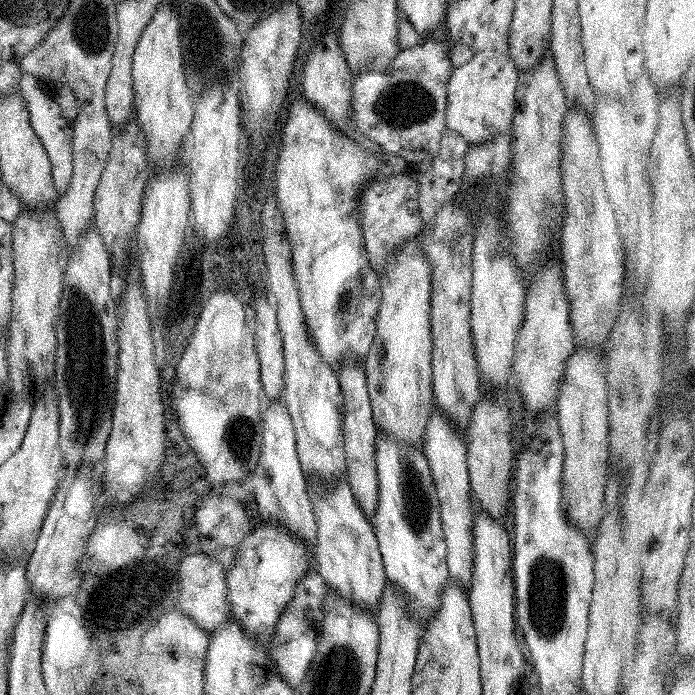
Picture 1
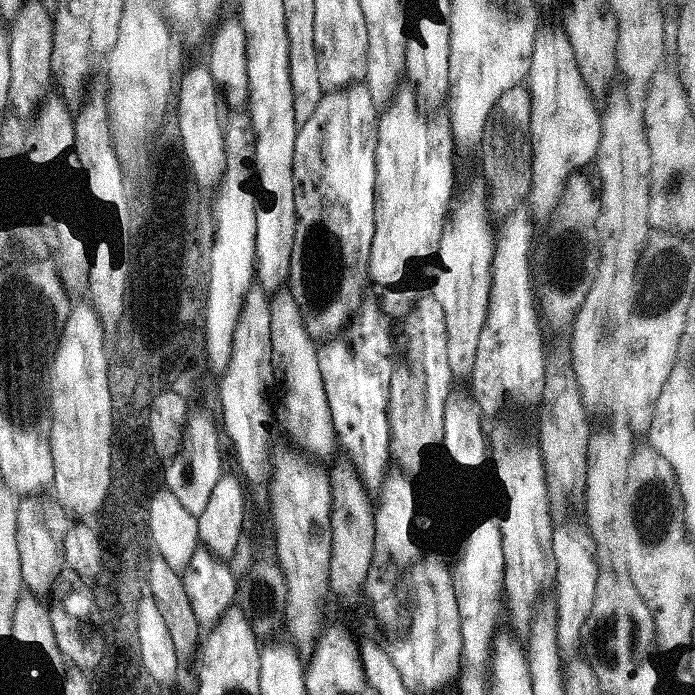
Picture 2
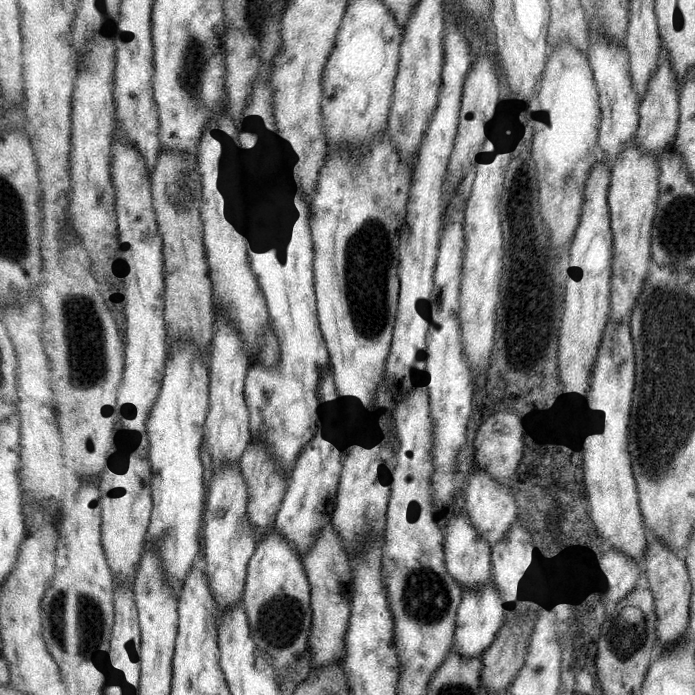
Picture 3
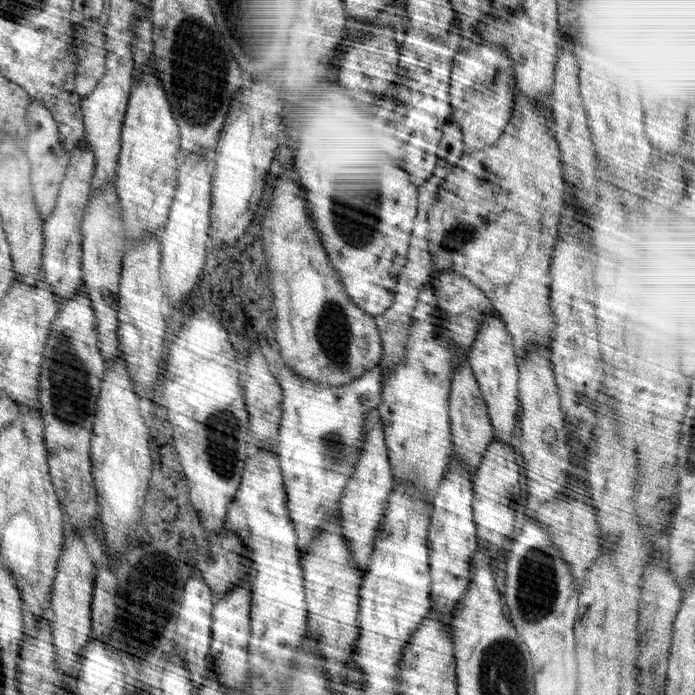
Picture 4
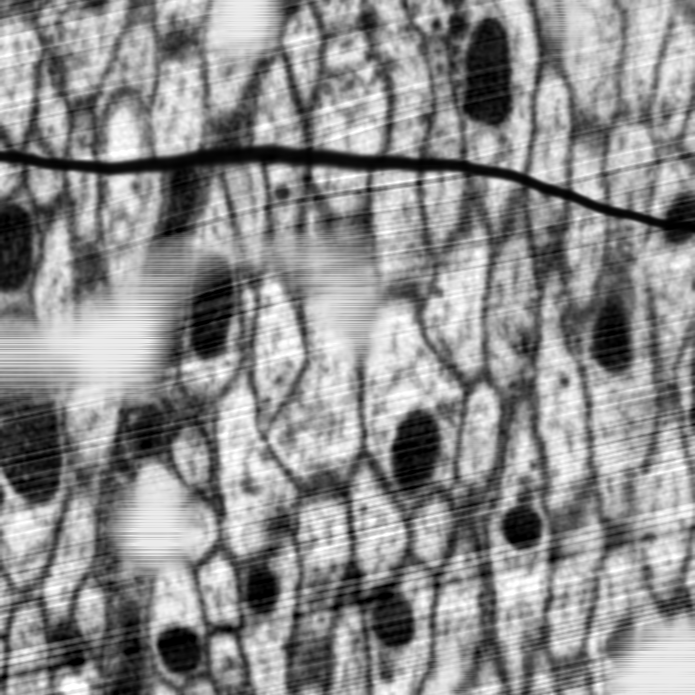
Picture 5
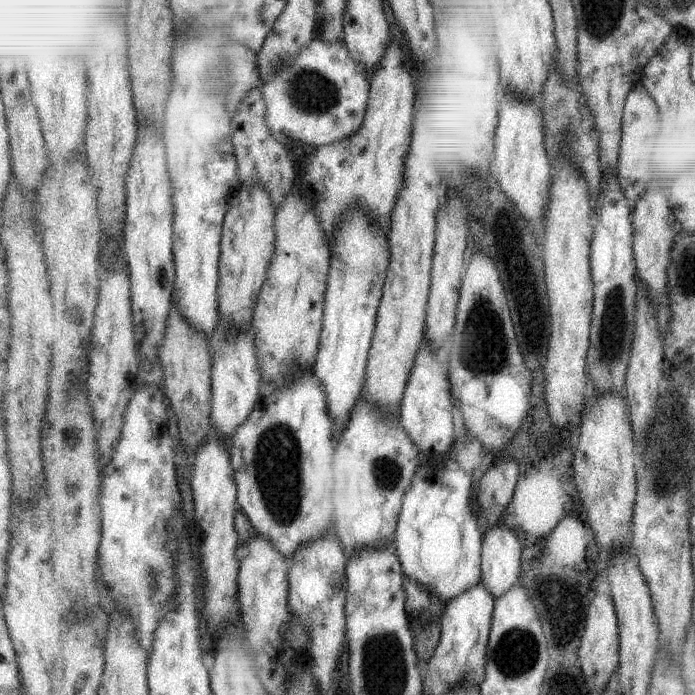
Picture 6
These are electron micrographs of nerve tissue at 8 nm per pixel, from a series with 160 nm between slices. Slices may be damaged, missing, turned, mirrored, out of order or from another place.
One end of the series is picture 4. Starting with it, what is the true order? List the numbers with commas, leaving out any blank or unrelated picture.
4, 1, 6, 5, 3, 2

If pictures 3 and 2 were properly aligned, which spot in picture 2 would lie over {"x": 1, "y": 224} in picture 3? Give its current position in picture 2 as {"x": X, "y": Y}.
{"x": 681, "y": 200}

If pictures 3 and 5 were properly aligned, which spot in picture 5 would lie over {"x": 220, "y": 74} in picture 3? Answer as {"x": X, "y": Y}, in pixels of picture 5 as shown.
{"x": 466, "y": 60}

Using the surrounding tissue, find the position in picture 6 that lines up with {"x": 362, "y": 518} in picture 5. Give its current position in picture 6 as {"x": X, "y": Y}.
{"x": 333, "y": 523}

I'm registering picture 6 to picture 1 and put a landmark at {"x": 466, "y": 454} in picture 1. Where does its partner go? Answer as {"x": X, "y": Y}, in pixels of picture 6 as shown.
{"x": 214, "y": 438}

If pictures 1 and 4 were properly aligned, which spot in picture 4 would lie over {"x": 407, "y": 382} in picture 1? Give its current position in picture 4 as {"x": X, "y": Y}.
{"x": 419, "y": 376}

